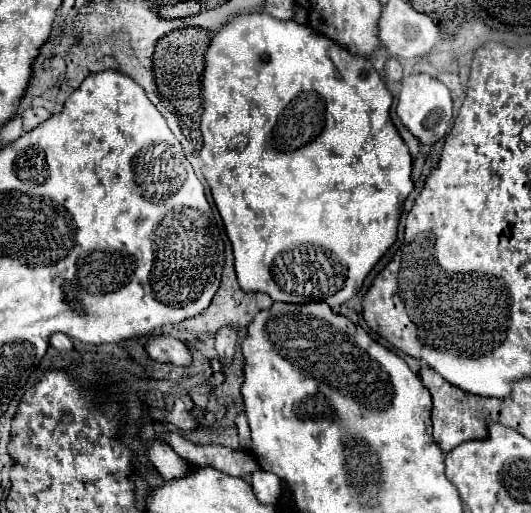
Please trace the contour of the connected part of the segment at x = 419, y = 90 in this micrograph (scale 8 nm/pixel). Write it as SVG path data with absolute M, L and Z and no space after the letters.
M409 75L401 83L401 93L399 93L399 103L397 103L397 115L403 121L403 125L419 139L423 145L433 145L437 143L449 129L451 119L453 119L453 101L449 89L433 79L431 75Z

